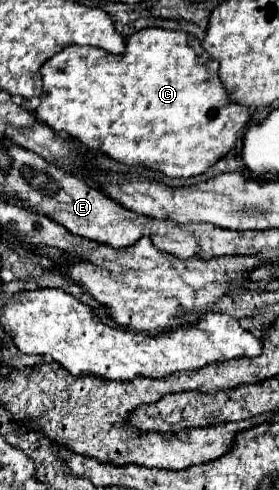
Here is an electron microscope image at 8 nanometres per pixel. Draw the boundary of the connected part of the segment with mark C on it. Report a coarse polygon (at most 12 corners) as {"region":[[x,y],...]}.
{"region":[[199,39],[41,65],[35,115],[167,177],[205,173],[249,121]]}

